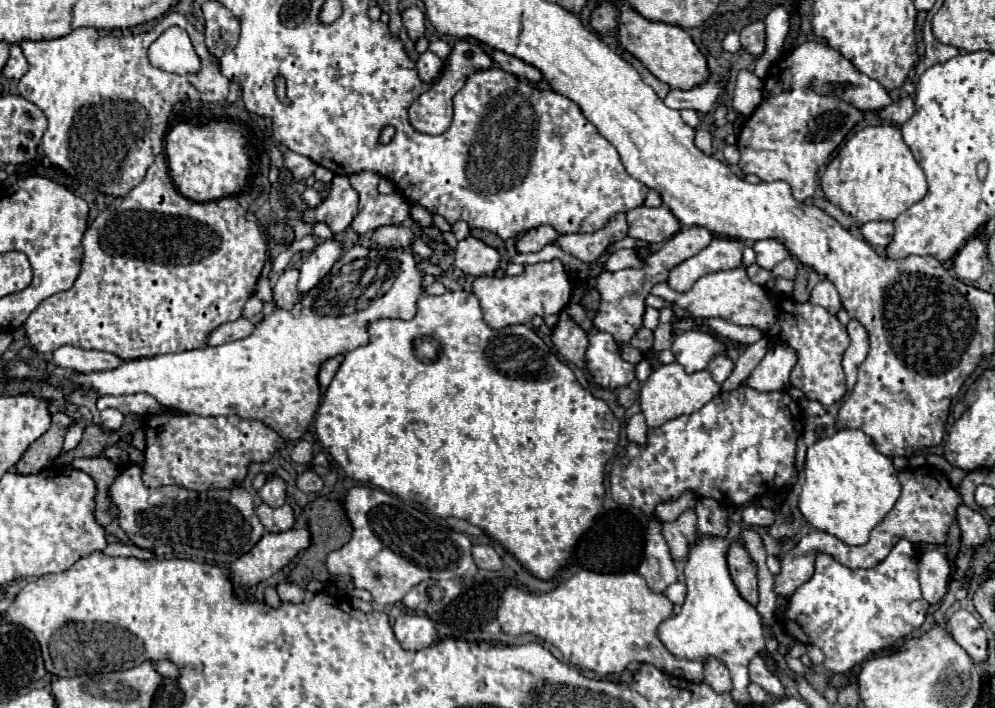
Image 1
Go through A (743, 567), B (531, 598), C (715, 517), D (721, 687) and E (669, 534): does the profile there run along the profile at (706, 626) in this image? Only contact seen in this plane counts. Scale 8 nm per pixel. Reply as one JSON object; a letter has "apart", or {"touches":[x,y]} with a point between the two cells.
{"A":{"touches":[732,579]},"B":{"touches":[666,647]},"C":{"touches":[713,536]},"D":{"touches":[717,660]},"E":{"touches":[691,546]}}

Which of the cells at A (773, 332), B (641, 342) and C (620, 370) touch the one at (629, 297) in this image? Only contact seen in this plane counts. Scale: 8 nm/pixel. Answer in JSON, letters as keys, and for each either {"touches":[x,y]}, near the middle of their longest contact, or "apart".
{"A":{"touches":[657,283]},"B":{"touches":[633,345]},"C":{"touches":[616,343]}}

